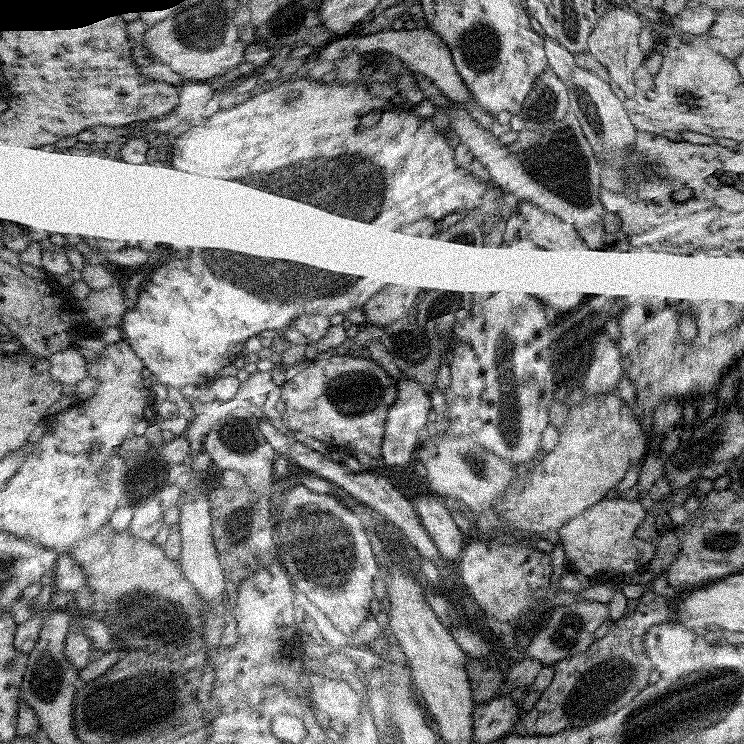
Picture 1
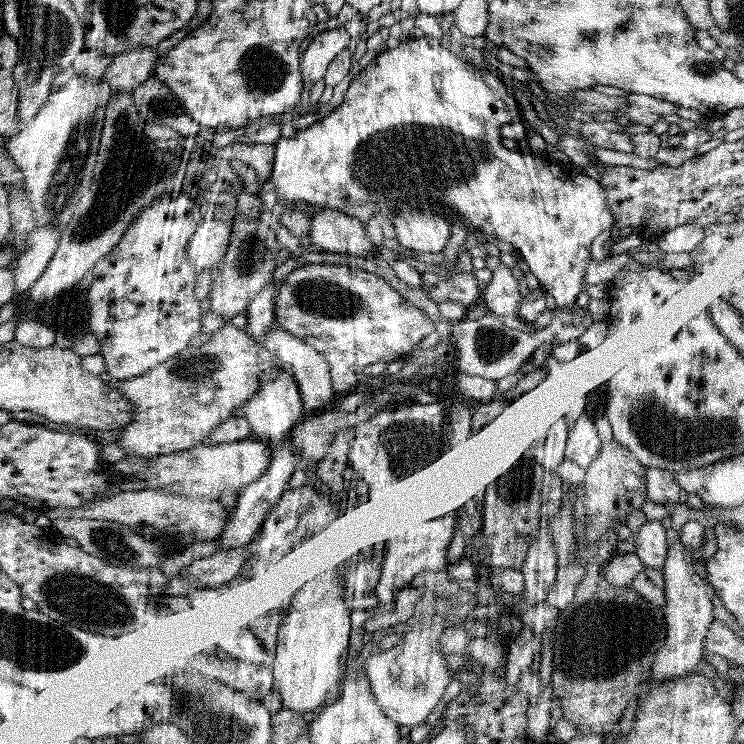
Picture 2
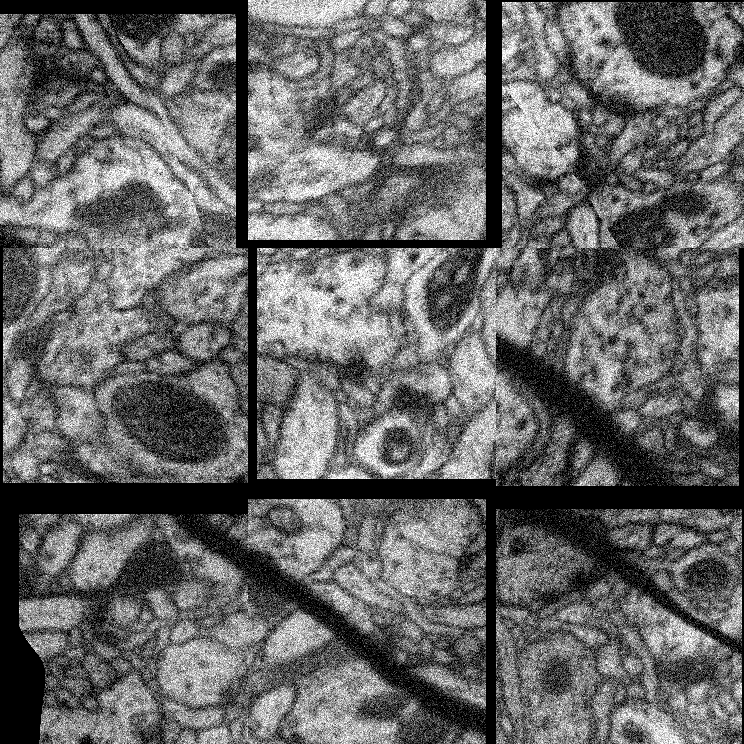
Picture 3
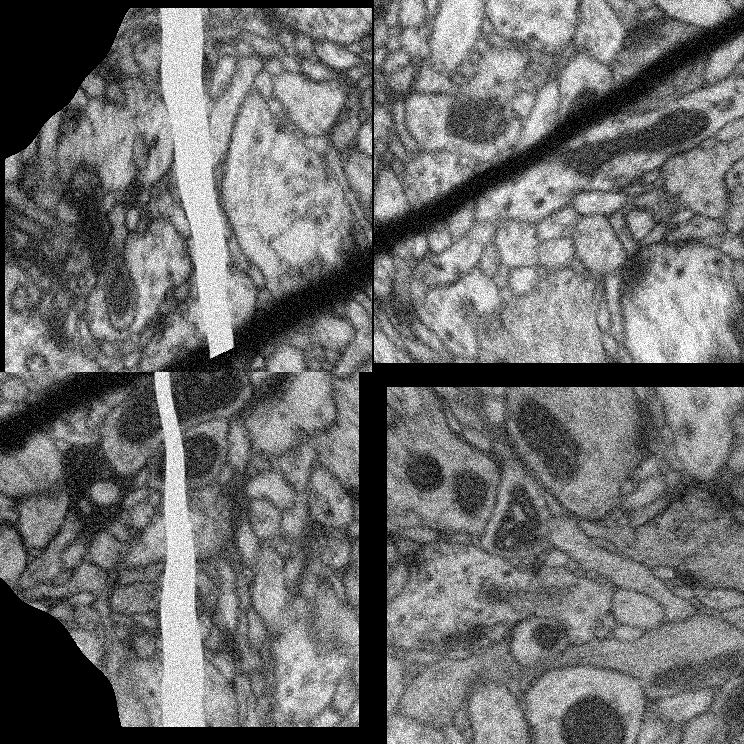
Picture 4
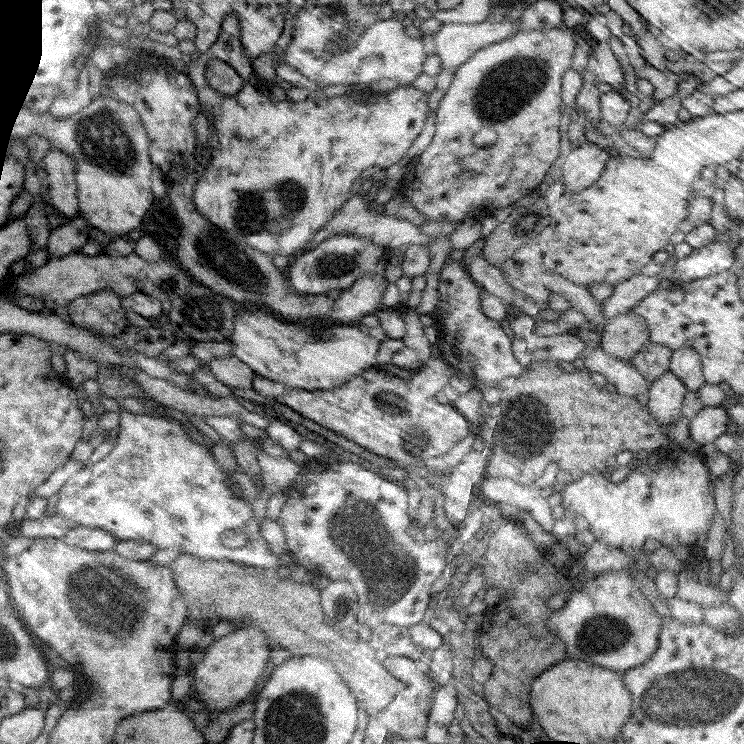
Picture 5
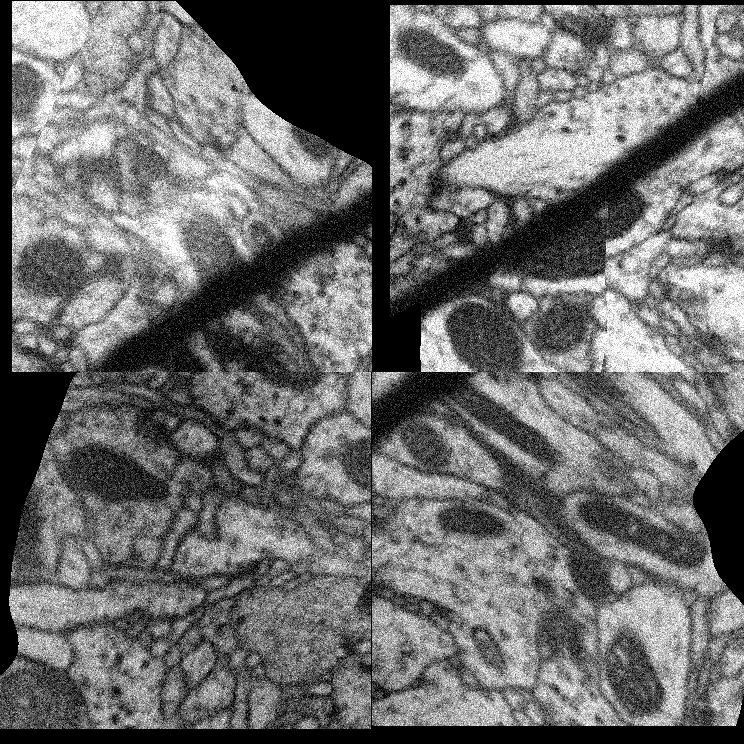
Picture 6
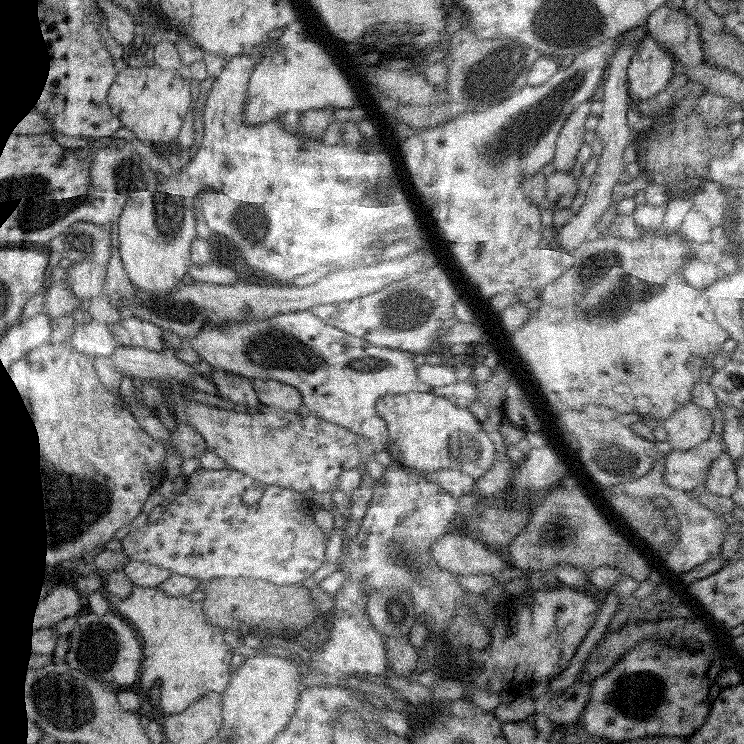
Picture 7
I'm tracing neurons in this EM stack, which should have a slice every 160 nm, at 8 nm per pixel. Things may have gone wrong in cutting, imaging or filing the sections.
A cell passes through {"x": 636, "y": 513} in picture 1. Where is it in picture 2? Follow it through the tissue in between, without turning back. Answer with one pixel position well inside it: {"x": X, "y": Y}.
{"x": 37, "y": 468}

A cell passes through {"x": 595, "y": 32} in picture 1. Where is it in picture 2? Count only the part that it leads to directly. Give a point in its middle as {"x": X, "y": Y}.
{"x": 35, "y": 12}

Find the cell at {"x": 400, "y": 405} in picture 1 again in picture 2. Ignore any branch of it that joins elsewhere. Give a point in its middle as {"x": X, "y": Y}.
{"x": 306, "y": 363}

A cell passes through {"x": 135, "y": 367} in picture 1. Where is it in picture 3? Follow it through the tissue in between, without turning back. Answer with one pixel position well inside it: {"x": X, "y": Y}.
{"x": 125, "y": 197}

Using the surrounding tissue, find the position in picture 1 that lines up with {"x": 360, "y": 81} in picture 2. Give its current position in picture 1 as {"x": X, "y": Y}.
{"x": 358, "y": 98}

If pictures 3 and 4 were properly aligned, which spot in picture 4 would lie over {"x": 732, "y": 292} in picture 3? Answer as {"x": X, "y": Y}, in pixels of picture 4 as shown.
{"x": 33, "y": 222}

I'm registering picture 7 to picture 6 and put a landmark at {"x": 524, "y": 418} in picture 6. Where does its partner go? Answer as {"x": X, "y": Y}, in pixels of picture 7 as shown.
{"x": 323, "y": 371}

